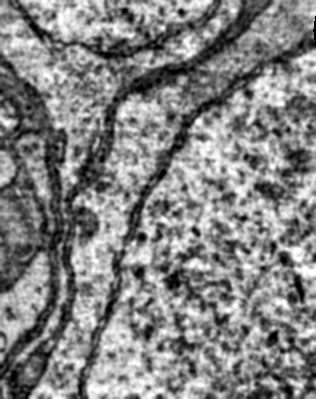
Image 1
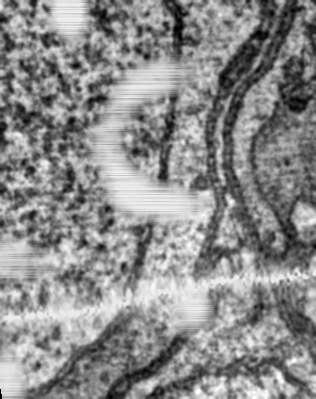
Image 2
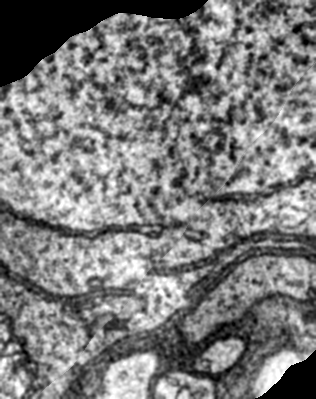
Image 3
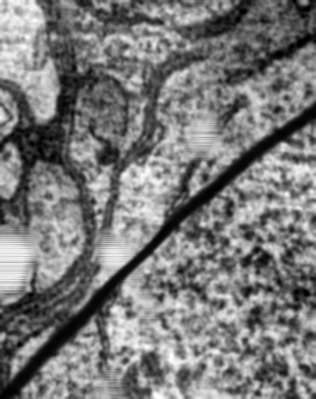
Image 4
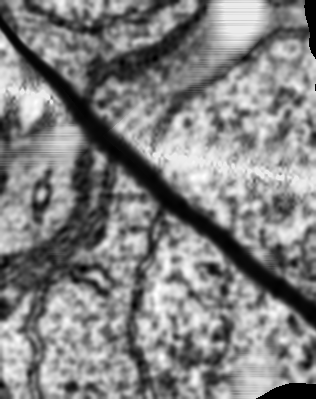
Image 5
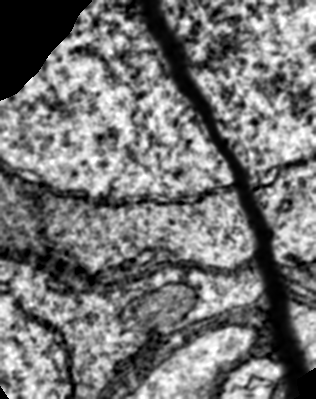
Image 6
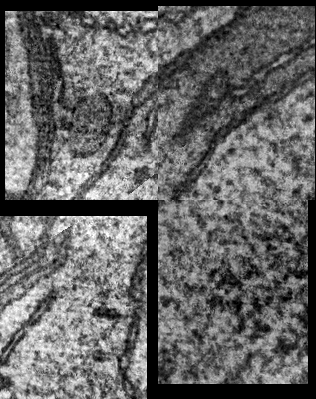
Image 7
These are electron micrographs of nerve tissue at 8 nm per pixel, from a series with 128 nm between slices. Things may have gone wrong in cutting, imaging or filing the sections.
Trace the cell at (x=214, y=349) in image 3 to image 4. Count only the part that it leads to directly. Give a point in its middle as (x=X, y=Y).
(x=7, y=169)

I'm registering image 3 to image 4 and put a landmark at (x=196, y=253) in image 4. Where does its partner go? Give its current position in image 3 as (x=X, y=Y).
(x=195, y=156)

